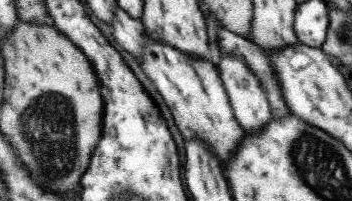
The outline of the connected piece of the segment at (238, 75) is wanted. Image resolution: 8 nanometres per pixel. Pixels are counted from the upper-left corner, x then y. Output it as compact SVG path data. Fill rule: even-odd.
M220 53L218 76L229 95L234 118L244 133L265 129L265 124L271 119L267 96L243 56Z

